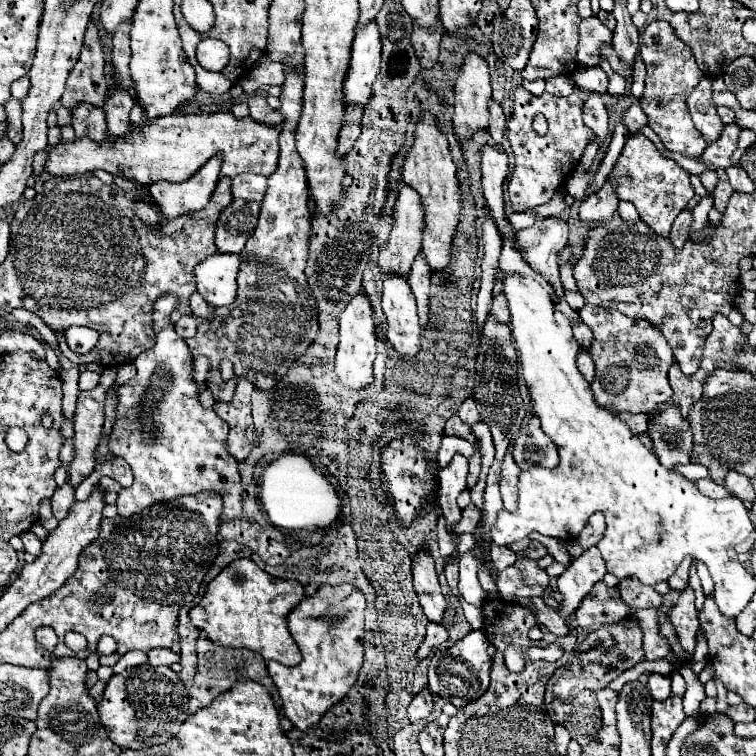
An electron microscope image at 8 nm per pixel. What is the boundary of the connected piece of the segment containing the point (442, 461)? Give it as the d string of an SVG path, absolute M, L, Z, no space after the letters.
M443 436L437 464L443 468L445 464L449 464L449 460L451 460L455 454L463 454L465 458L471 458L471 456L475 454L475 446L473 446L469 440L463 440L463 438Z

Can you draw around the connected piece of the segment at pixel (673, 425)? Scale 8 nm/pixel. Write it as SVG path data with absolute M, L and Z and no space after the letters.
M669 406L667 410L649 418L649 438L653 440L653 452L661 466L667 470L677 464L689 464L693 452L693 434L691 424L681 416L677 406Z

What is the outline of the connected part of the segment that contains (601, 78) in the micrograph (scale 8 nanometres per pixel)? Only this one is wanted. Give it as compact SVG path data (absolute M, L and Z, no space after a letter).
M579 68L577 72L573 72L571 78L585 92L593 90L593 92L605 94L607 86L609 86L609 78L607 78L607 74L601 68Z

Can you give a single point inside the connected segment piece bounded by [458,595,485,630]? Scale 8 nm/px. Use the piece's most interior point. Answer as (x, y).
(474, 616)

